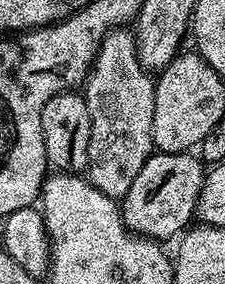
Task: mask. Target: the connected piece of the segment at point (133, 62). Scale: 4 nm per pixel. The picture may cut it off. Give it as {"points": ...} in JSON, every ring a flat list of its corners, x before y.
{"points":[[131,29,111,30,102,41,92,71,82,86,90,112,90,152,86,177,94,188,111,198,123,200,130,192,142,164,154,152,152,117,154,116,153,75,145,70,136,55,136,36]]}

